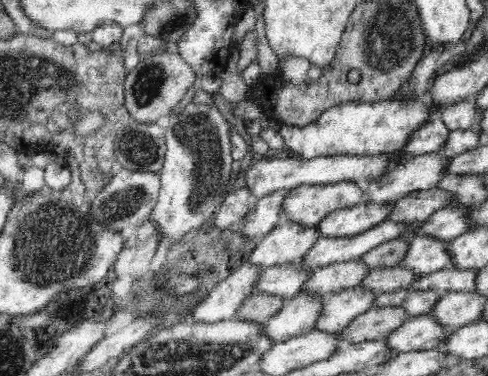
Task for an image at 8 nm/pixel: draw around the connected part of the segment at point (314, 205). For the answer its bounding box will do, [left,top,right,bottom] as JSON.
[283,182,366,225]

